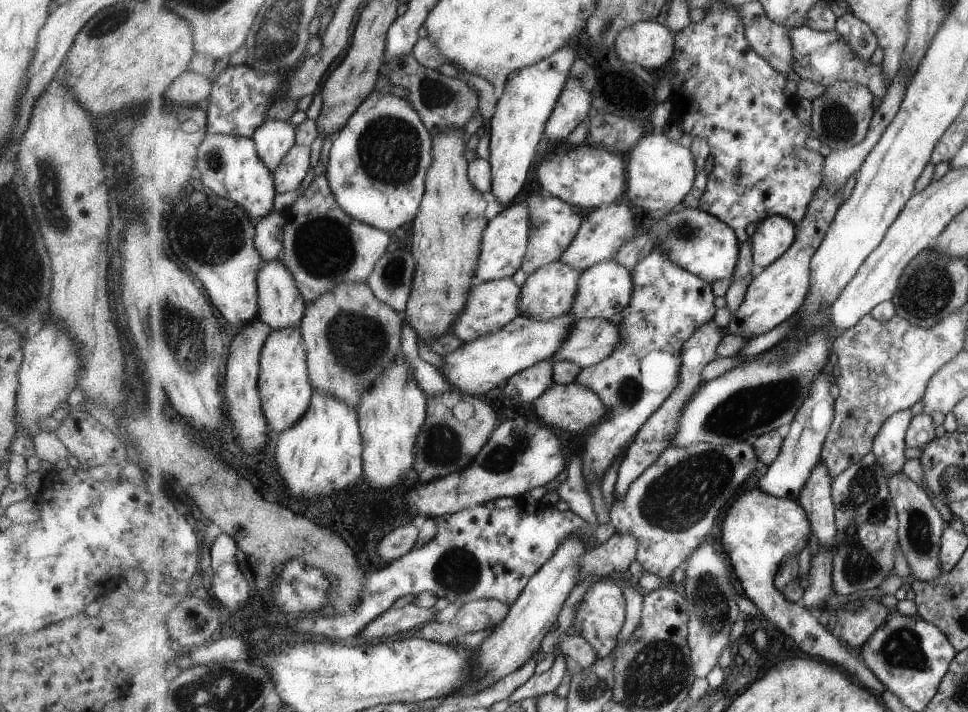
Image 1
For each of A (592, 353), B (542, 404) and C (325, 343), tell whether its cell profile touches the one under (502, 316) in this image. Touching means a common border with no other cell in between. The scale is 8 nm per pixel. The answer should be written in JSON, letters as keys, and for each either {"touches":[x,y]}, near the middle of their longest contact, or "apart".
{"A":"apart","B":"apart","C":"apart"}

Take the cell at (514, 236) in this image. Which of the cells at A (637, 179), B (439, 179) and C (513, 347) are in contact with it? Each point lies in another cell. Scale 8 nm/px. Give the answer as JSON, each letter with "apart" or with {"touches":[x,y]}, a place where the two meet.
{"A":"apart","B":{"touches":[480,249]},"C":"apart"}

